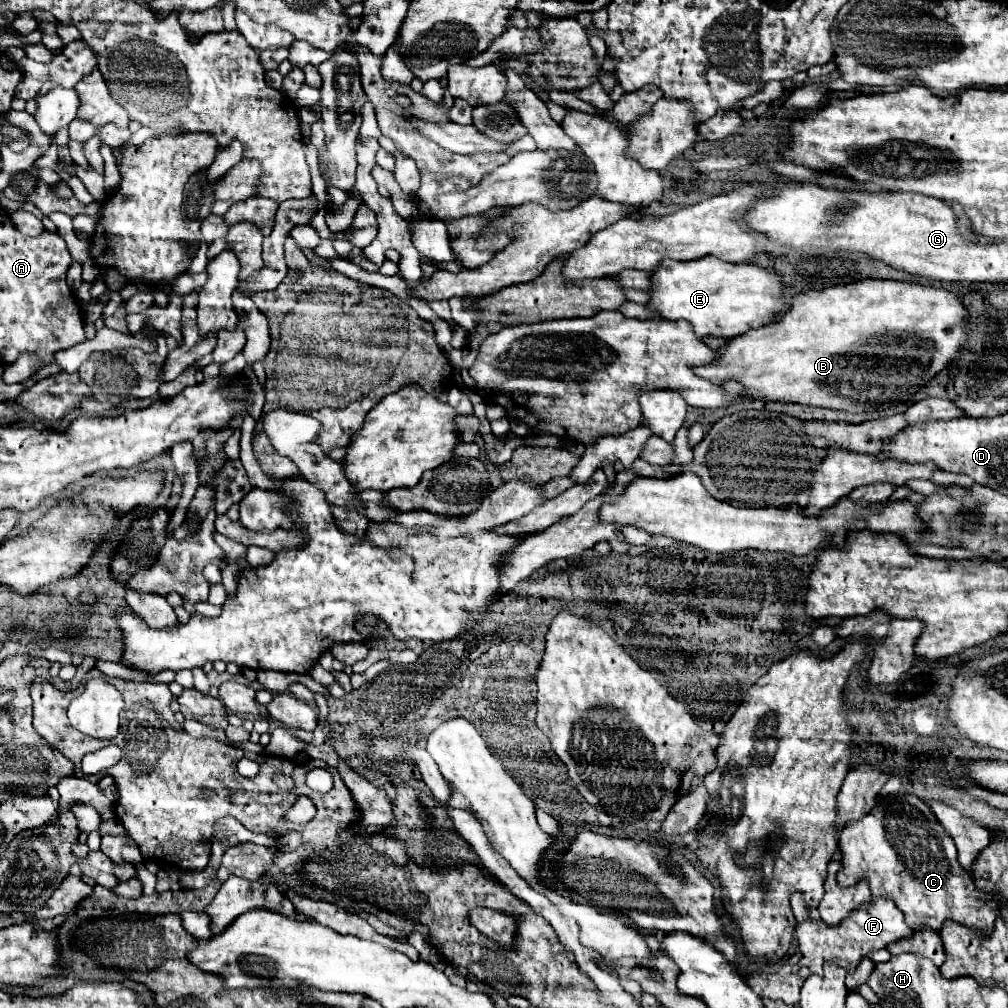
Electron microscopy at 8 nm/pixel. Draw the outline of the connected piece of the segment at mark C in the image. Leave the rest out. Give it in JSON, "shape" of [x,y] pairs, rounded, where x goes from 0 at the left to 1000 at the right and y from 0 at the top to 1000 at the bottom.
{"shape":[[[870,793],[868,803],[864,803],[858,811],[844,814],[832,828],[832,844],[834,844],[834,864],[830,866],[830,876],[834,880],[850,876],[856,868],[862,874],[866,890],[884,890],[888,898],[898,906],[898,914],[904,922],[922,920],[932,924],[938,912],[945,912],[953,918],[959,918],[965,924],[981,926],[985,922],[987,912],[991,910],[991,896],[981,894],[981,888],[967,880],[963,868],[953,862],[949,854],[949,842],[945,832],[938,822],[934,822],[932,814],[910,813],[904,809],[904,801],[890,799],[880,793]]]}

